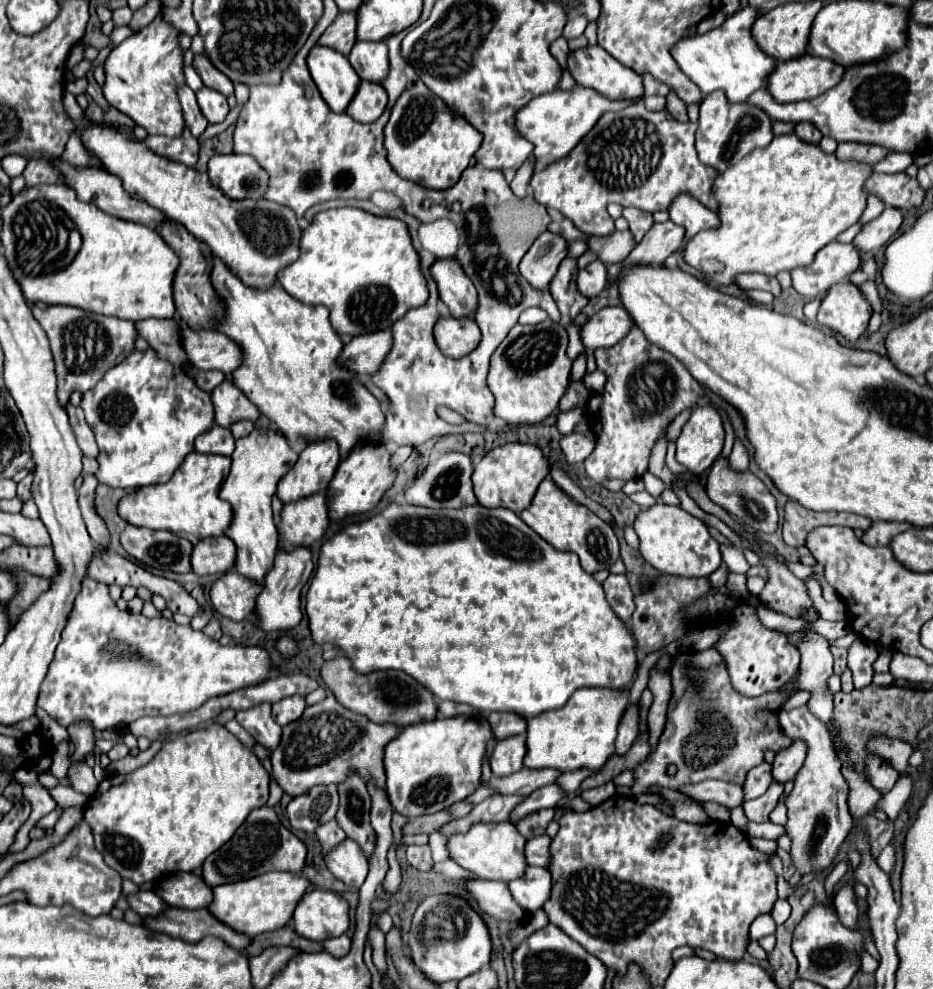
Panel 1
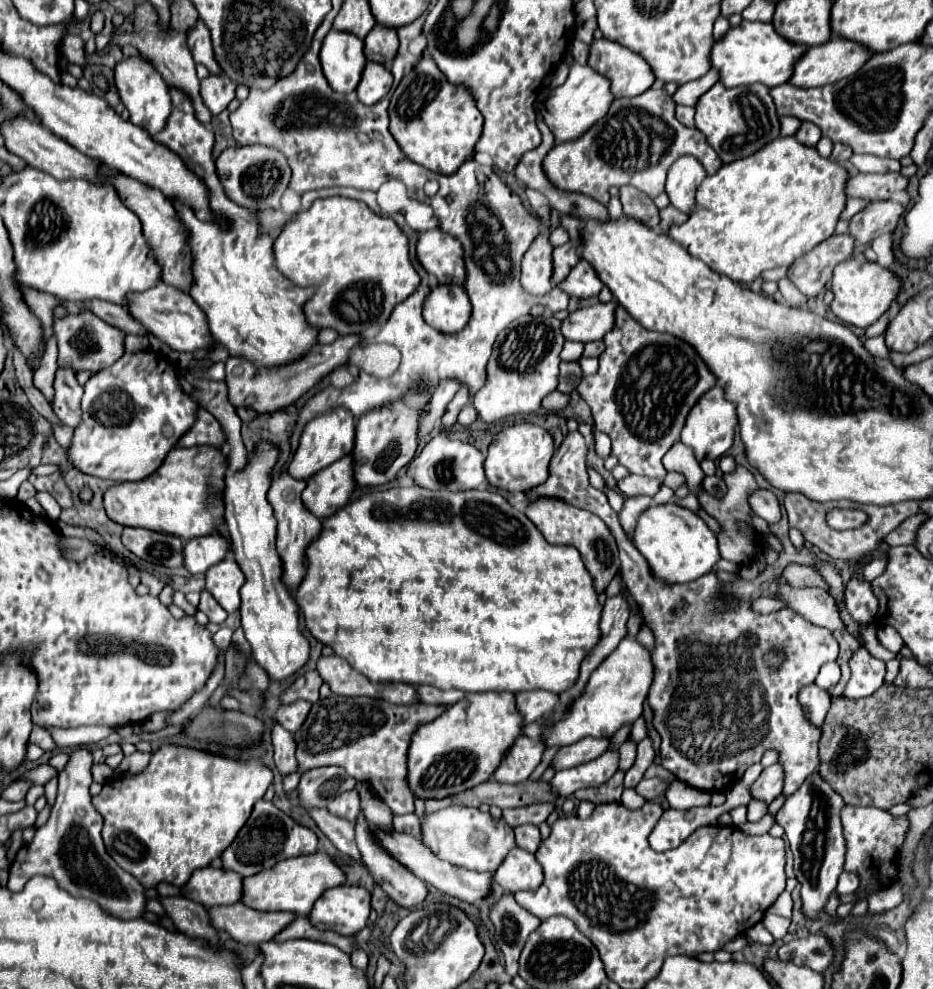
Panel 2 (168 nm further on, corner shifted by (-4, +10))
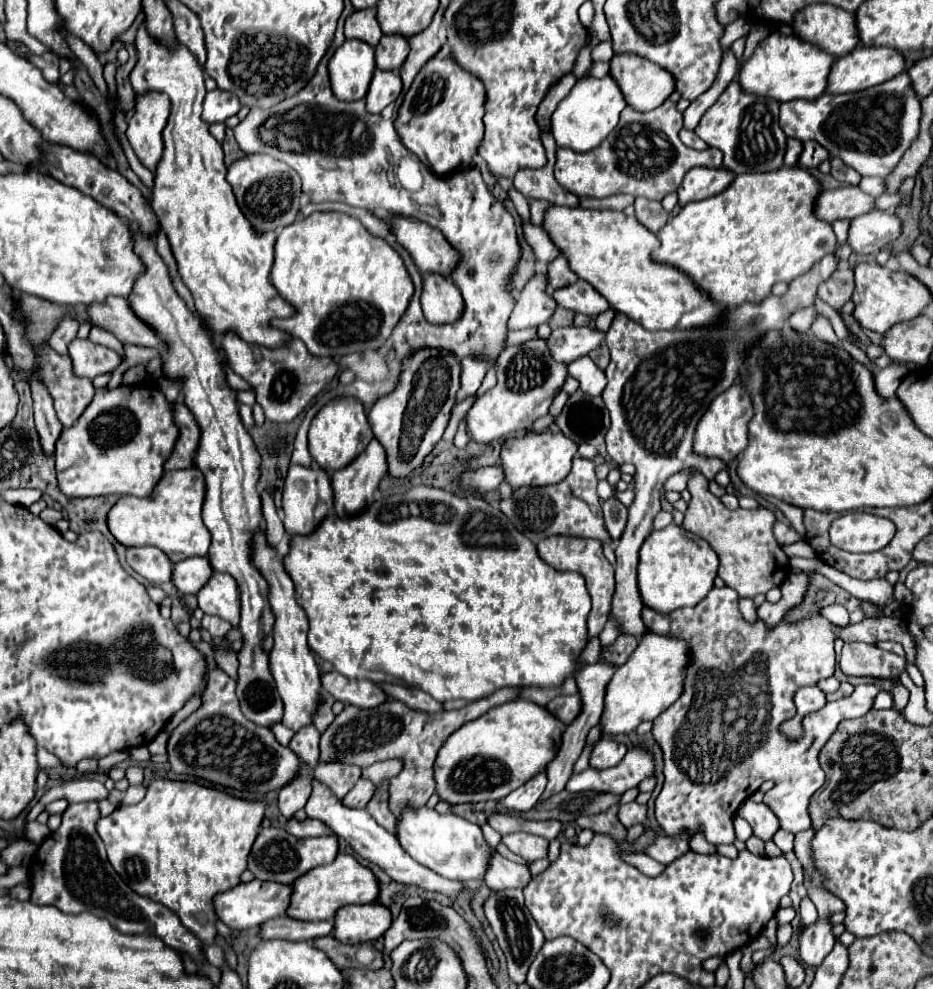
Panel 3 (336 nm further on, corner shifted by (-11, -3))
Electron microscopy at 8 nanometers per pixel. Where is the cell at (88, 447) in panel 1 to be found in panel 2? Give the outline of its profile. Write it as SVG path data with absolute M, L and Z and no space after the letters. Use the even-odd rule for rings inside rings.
M57 368L55 372L55 400L53 400L53 412L55 416L75 428L81 420L81 396L83 396L83 388L79 386L77 378L75 378L75 370L73 368Z

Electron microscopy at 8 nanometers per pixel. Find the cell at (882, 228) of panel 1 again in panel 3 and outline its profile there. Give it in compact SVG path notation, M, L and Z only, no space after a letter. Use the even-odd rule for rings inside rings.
M872 211L870 215L860 215L858 219L852 219L850 231L848 231L848 245L852 251L860 255L878 255L884 247L894 243L902 233L902 223L894 213L888 211Z

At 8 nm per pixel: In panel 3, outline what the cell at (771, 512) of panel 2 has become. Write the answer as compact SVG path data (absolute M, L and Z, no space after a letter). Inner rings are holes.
M780 521L774 523L774 537L776 537L776 541L778 541L780 545L788 545L788 543L794 543L794 541L800 539L800 535L798 535L790 525L780 523Z

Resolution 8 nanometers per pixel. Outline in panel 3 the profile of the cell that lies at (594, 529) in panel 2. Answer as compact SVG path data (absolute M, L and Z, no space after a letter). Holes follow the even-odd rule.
M552 535L538 543L538 553L546 563L550 563L552 567L556 567L560 571L578 571L584 575L588 593L592 597L592 611L588 615L588 637L600 635L600 631L604 629L604 623L610 615L610 605L612 605L614 591L616 591L614 567L604 557L602 543L598 543L598 539L586 539L586 537L574 537L574 535Z

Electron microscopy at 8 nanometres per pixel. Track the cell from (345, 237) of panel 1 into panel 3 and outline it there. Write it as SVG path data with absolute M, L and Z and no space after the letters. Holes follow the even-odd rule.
M338 211L312 213L284 227L276 239L270 279L278 293L296 307L294 317L272 321L272 325L302 339L310 353L318 357L344 357L348 353L382 347L414 295L414 283L402 257L384 239L372 235L356 217Z

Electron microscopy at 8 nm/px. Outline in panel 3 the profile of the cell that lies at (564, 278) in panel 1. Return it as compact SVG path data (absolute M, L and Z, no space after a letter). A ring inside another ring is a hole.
M560 255L558 259L554 259L548 267L548 279L550 279L550 287L552 289L562 289L562 287L568 287L572 283L578 281L578 275L570 269L568 261Z

